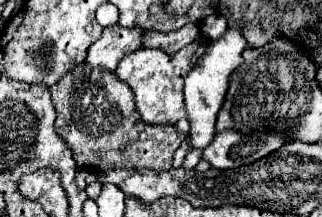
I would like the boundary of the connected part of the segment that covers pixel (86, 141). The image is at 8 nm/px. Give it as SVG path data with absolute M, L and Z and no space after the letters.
M86 63L76 65L62 81L50 87L52 103L58 111L56 131L66 141L66 145L74 153L74 161L82 169L90 169L94 173L104 173L108 169L154 169L154 171L170 171L172 157L178 145L186 139L184 133L178 133L174 125L146 125L140 121L132 89L118 79L116 73L106 73L106 69L86 69Z

